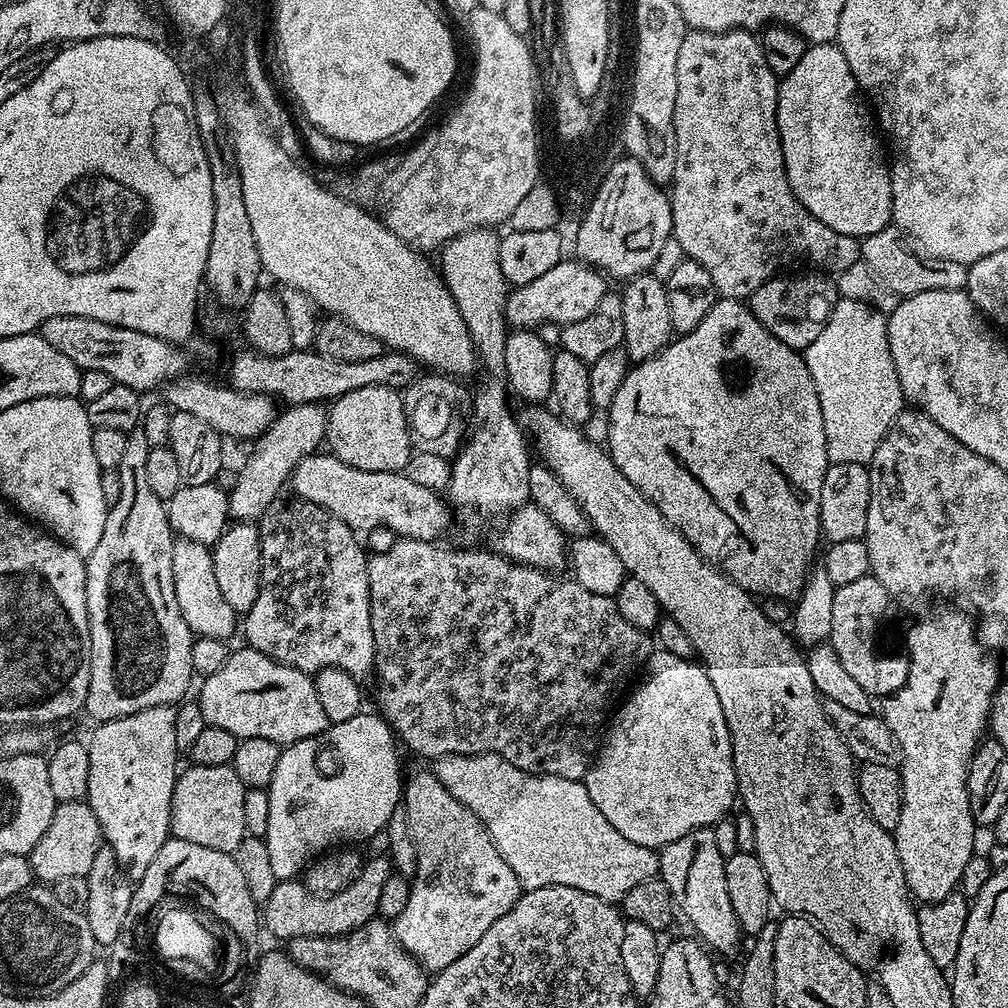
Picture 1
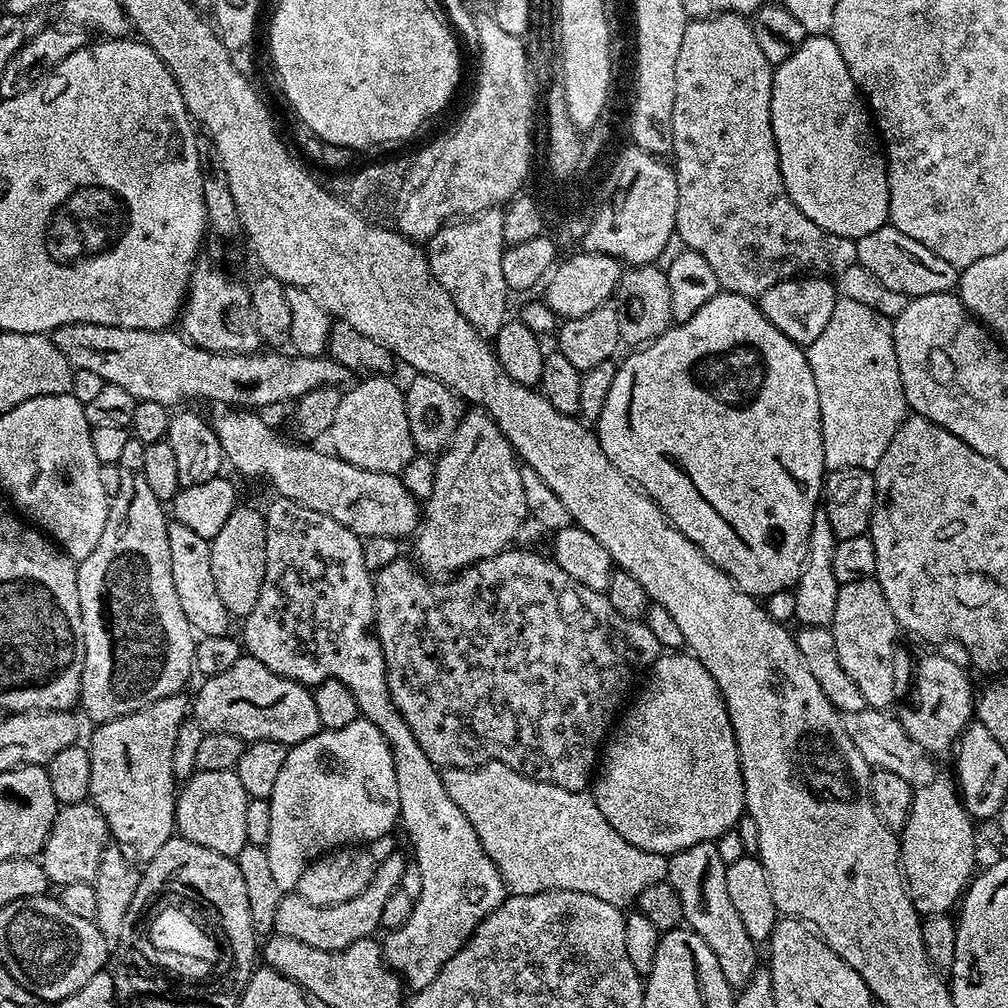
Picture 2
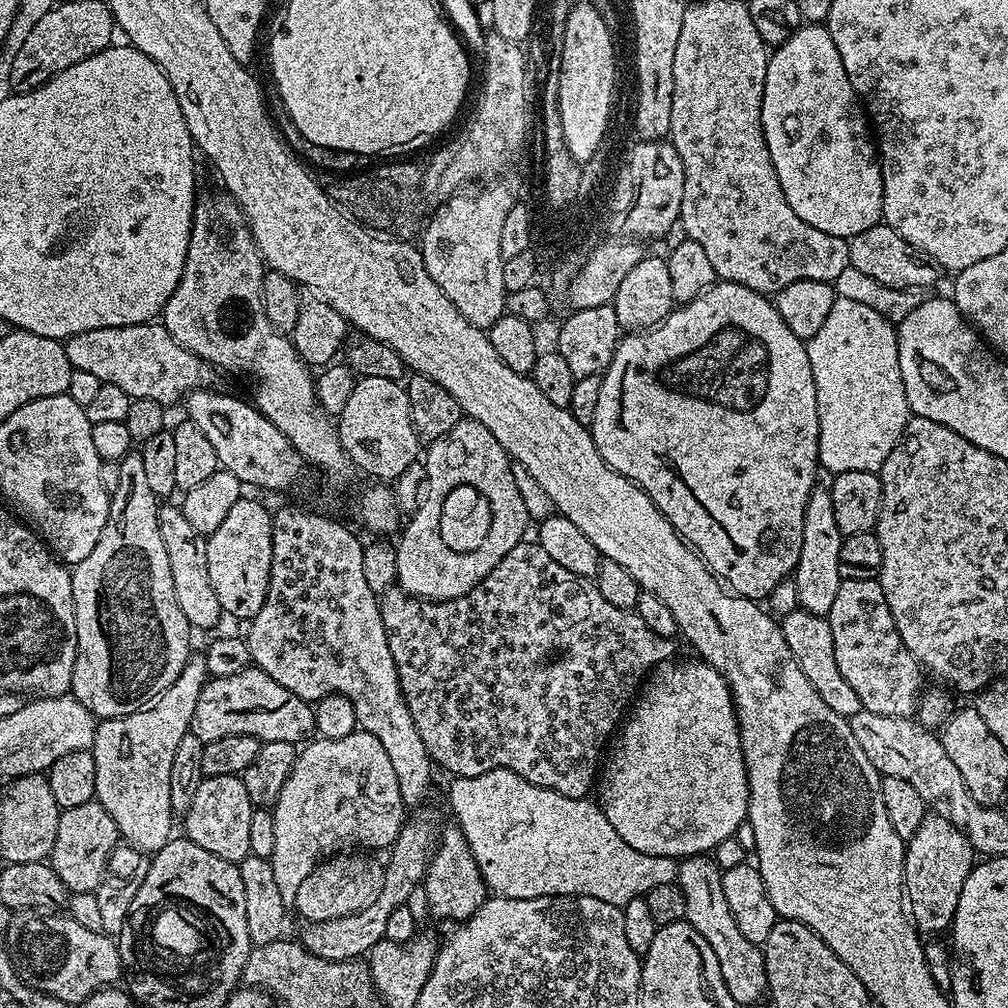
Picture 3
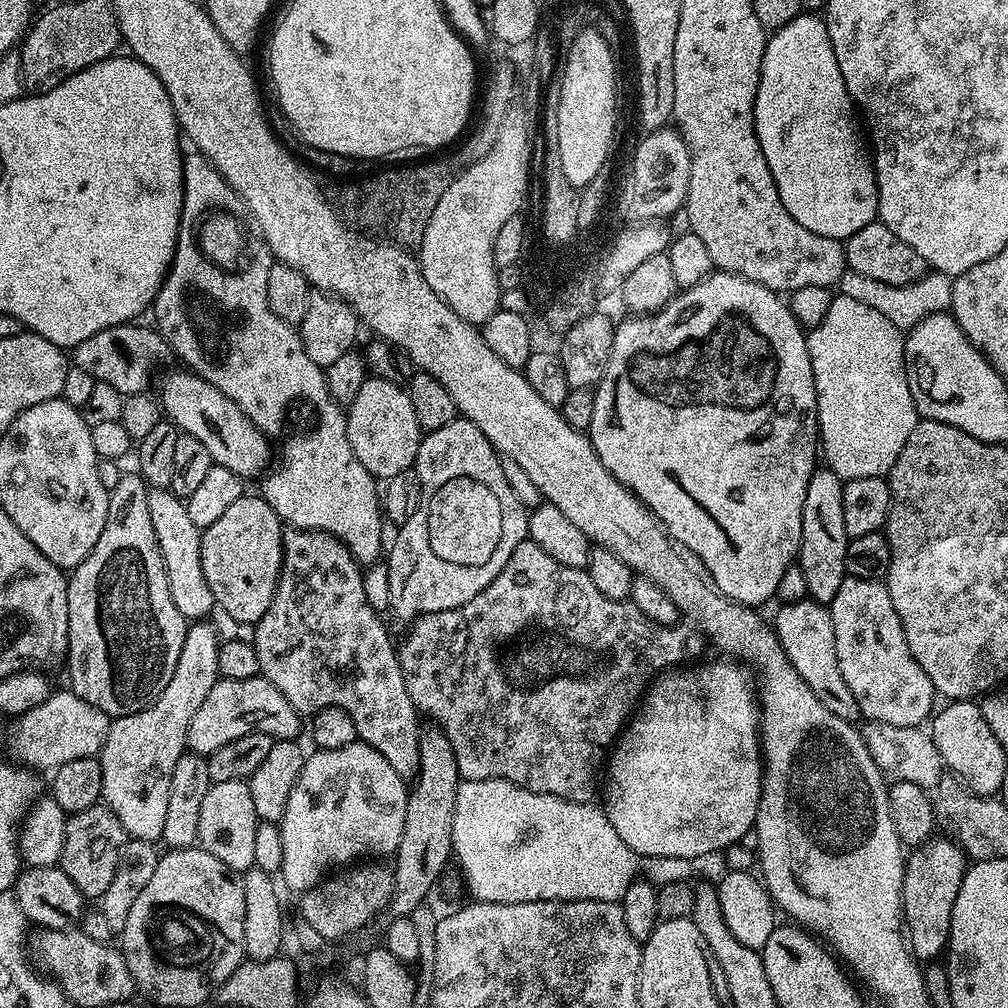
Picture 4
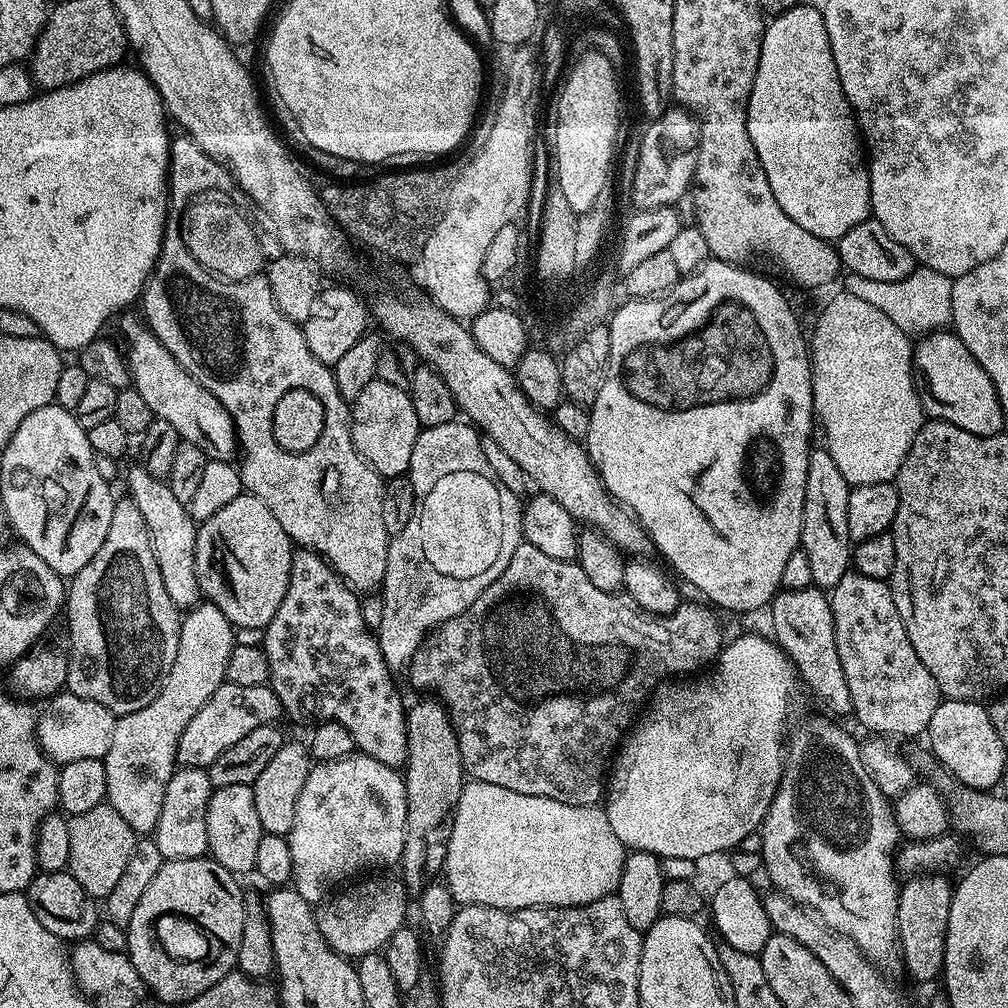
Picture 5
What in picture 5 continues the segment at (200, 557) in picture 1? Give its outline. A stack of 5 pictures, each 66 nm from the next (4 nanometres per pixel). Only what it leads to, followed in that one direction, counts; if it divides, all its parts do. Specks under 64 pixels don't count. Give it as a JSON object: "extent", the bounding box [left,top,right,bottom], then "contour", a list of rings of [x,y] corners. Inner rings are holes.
{"extent":[128,466,198,606],"contour":[[[142,466],[129,470],[128,488],[132,491],[129,492],[130,498],[135,501],[148,527],[150,542],[158,562],[158,570],[162,573],[166,586],[166,594],[172,596],[172,601],[177,606],[195,605],[198,600],[196,567],[194,566],[197,521],[188,515],[187,507],[181,506],[178,498],[174,498],[168,483],[157,482]]]}

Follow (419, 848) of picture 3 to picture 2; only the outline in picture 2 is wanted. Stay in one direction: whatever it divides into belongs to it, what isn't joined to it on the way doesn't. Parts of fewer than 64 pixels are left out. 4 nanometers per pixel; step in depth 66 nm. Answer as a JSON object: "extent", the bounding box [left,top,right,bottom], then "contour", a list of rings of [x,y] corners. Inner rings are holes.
{"extent":[274,852,406,952],"contour":[[[392,852],[385,860],[376,865],[376,876],[357,897],[349,901],[338,901],[334,905],[312,905],[306,898],[297,894],[281,895],[278,910],[274,916],[274,929],[286,938],[298,938],[298,942],[306,942],[309,946],[318,946],[318,950],[333,952],[342,950],[359,940],[367,940],[372,931],[380,928],[382,910],[386,906],[386,898],[400,888],[400,879],[404,876],[406,861],[400,852]]]}

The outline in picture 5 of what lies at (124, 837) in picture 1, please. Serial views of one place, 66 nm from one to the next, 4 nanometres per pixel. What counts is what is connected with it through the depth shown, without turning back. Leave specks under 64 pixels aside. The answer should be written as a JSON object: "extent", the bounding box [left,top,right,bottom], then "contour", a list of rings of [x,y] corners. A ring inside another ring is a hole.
{"extent":[103,602,234,834],"contour":[[[200,602],[189,607],[180,621],[178,654],[174,658],[174,666],[170,666],[170,674],[164,680],[160,695],[154,698],[154,702],[150,702],[150,706],[142,706],[142,710],[134,710],[116,721],[110,750],[103,758],[108,791],[106,800],[138,834],[155,833],[158,814],[162,814],[162,798],[166,798],[166,786],[178,767],[178,738],[182,738],[182,730],[186,730],[190,718],[194,718],[194,714],[206,706],[210,694],[214,694],[214,690],[225,683],[226,666],[234,647],[233,633],[234,625],[226,618],[226,614],[222,614],[222,610],[218,610],[218,606]]]}

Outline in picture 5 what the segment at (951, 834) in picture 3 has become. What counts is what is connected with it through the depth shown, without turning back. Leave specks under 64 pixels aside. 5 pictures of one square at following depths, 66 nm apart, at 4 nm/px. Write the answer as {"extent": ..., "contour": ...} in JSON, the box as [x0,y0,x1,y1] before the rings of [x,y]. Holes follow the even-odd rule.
{"extent":[896,874,954,982],"contour":[[[921,874],[915,878],[908,878],[899,885],[900,897],[898,898],[898,914],[896,915],[896,934],[898,937],[898,956],[904,959],[904,968],[916,979],[916,982],[935,981],[944,970],[944,947],[946,946],[946,934],[948,933],[948,919],[950,918],[950,902],[954,891],[953,881],[948,881],[949,877],[944,874]]]}

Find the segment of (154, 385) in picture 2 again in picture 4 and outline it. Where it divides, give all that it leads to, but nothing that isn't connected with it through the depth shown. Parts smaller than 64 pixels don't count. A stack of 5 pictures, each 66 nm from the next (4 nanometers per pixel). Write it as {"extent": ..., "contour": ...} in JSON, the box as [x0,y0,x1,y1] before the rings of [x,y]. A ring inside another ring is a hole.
{"extent":[70,322,170,396],"contour":[[[129,322],[107,328],[98,334],[90,334],[86,342],[71,349],[70,356],[75,367],[86,370],[86,374],[93,376],[96,381],[101,380],[114,386],[114,390],[118,390],[124,396],[133,396],[145,391],[149,387],[147,384],[152,380],[152,371],[155,370],[156,363],[170,356],[170,349],[159,331],[151,327],[139,328],[138,325],[139,323]]]}

